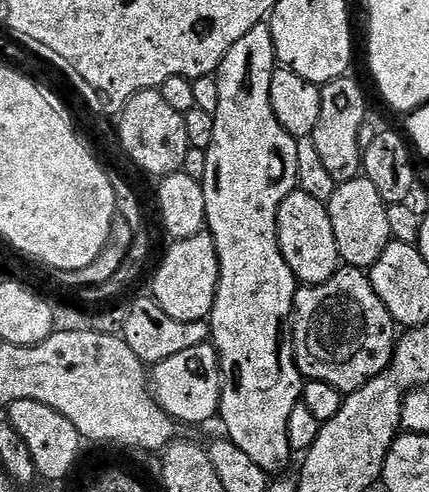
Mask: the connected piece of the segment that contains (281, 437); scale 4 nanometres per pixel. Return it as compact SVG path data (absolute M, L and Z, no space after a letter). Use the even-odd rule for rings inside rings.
M266 22L252 26L252 30L248 30L248 34L244 34L244 38L240 38L240 42L236 42L236 46L232 46L232 50L228 50L228 54L222 59L222 64L218 67L216 73L219 84L219 109L214 113L212 146L206 151L206 173L200 182L204 190L204 202L206 203L206 228L211 238L216 242L216 254L220 262L220 282L216 290L216 302L212 306L208 317L210 340L214 349L218 352L220 370L222 371L222 401L218 407L220 421L222 420L223 426L226 427L225 435L231 442L236 446L240 446L240 450L244 450L244 454L248 454L248 458L252 458L252 462L256 462L256 466L260 466L268 474L285 473L282 471L285 470L286 463L292 459L290 443L288 442L288 418L292 418L292 410L296 410L296 406L301 401L304 387L304 378L294 361L294 341L289 335L282 336L282 327L285 324L287 327L288 321L291 319L294 310L294 296L297 294L300 285L295 280L288 262L284 262L284 254L280 250L280 242L278 241L278 207L280 202L284 202L284 198L288 198L288 194L292 194L298 188L298 141L295 137L286 133L284 126L280 126L280 122L276 122L276 114L272 114L270 91L272 90L272 74L275 67L276 57L274 55L274 43L272 42L272 30L269 23Z

